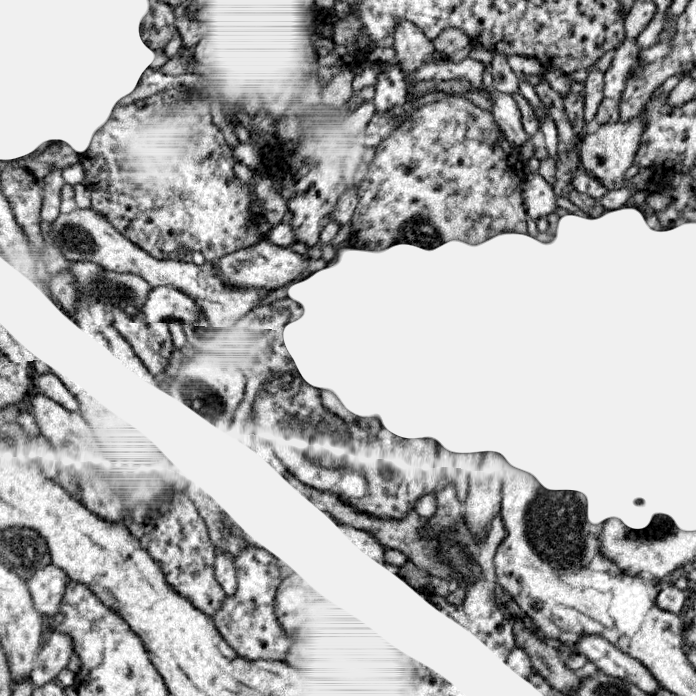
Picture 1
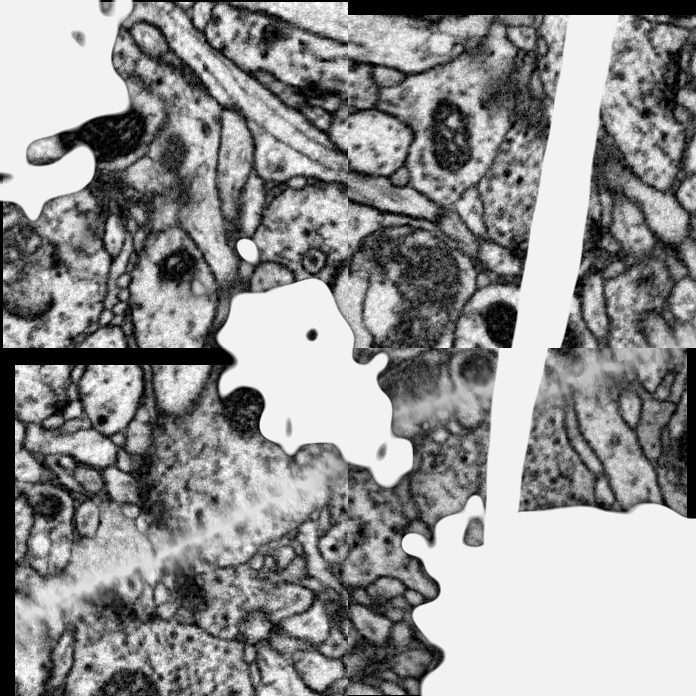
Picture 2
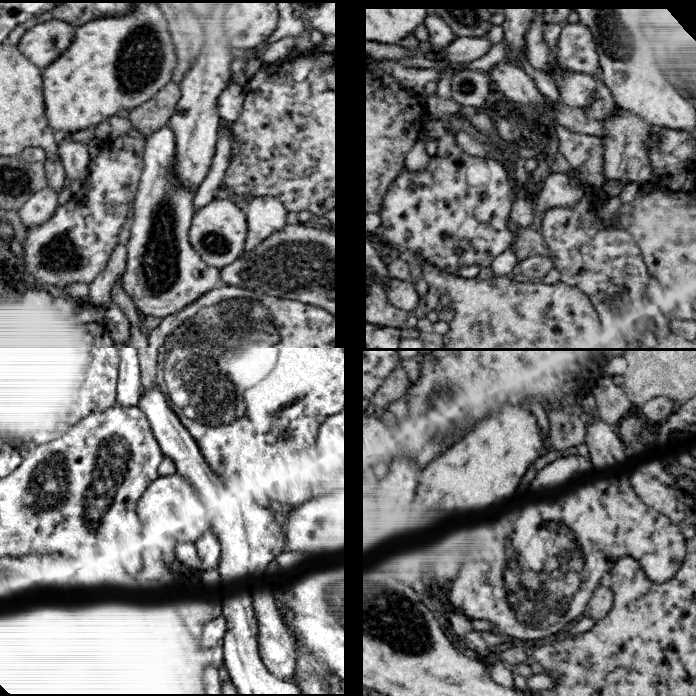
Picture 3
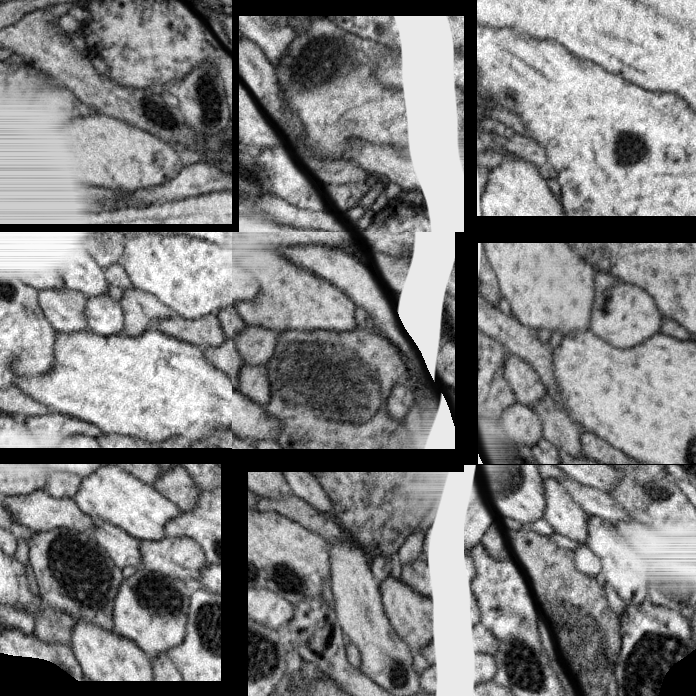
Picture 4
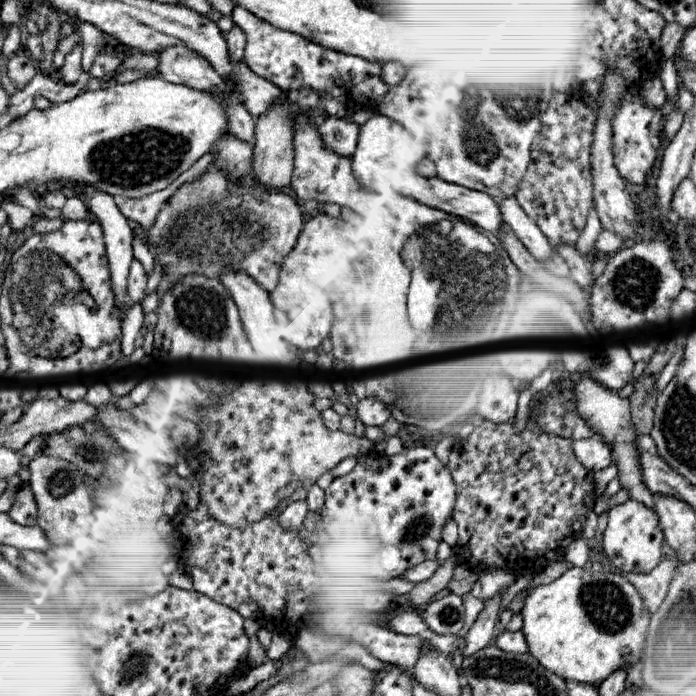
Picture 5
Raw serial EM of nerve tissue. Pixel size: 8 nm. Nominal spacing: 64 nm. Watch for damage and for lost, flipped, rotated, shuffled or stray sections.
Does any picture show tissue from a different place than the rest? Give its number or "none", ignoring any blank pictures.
4

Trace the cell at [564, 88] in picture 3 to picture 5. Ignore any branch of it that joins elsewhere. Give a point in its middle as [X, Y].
[356, 685]

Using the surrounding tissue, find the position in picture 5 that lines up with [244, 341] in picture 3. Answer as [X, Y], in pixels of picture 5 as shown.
[440, 323]

